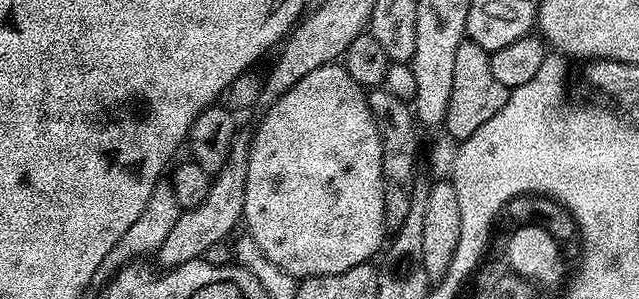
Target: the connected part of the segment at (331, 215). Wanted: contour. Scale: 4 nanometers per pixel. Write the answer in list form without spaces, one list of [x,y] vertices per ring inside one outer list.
[[[333,63],[318,67],[318,71],[310,71],[306,79],[294,83],[274,107],[267,109],[259,118],[260,126],[255,126],[252,134],[252,146],[250,147],[250,163],[246,171],[246,207],[244,208],[243,224],[248,225],[247,236],[282,271],[297,279],[305,277],[317,277],[318,275],[338,275],[342,271],[350,271],[350,267],[369,264],[372,256],[385,248],[384,233],[384,176],[382,175],[382,139],[376,126],[376,120],[370,115],[368,106],[368,94],[365,86],[359,85],[343,67],[343,64]]]

